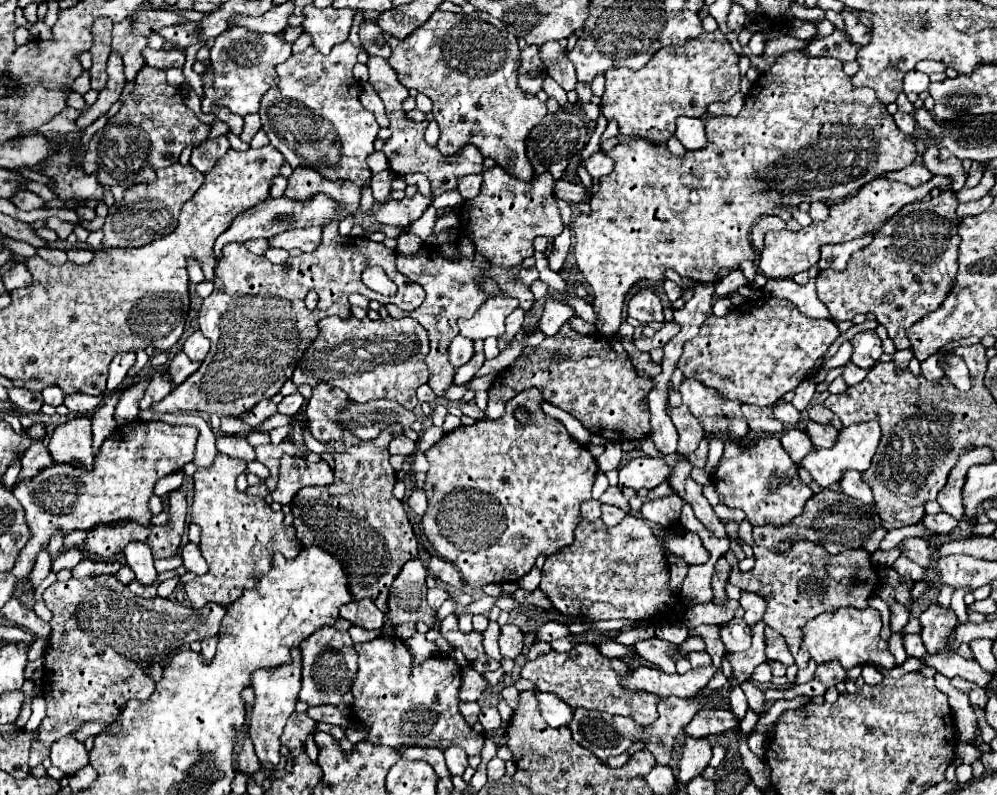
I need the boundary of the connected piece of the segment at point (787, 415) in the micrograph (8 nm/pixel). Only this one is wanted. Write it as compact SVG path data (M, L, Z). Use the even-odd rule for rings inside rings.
M779 400L777 404L773 404L773 414L775 414L777 420L781 420L785 424L791 424L791 426L799 426L799 422L801 422L799 410L793 404L787 404L783 400Z

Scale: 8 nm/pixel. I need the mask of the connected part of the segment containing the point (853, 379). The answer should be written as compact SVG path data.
M847 362L847 364L845 364L843 378L845 378L845 382L847 382L849 386L855 386L855 384L863 382L863 380L865 380L865 376L867 376L867 370L861 370L861 368L859 368L859 366L855 366L853 362Z

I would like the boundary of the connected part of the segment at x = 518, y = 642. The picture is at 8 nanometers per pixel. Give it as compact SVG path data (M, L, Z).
M505 624L501 626L501 636L499 636L499 650L503 658L515 658L523 650L523 636L521 630L515 624Z

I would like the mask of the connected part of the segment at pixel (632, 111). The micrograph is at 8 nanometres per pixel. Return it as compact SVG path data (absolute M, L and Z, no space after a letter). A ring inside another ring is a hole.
M718 29L715 32L703 32L697 38L689 40L685 46L661 48L651 56L651 60L641 70L629 68L609 68L605 72L607 84L603 94L603 114L607 120L619 122L619 132L623 136L643 138L653 144L665 144L675 134L675 120L679 116L703 118L707 114L707 106L713 102L729 102L733 94L739 92L739 56L733 52L725 36Z

